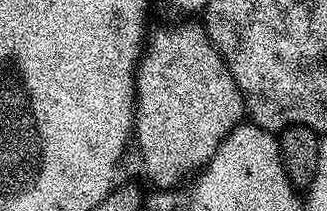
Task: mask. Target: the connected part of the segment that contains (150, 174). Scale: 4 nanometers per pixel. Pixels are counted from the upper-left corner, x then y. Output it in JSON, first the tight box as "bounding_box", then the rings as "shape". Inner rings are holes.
{"bounding_box":[133,19,245,189],"shape":[[[195,19],[184,21],[187,21],[184,25],[175,25],[172,29],[159,29],[152,37],[150,34],[135,71],[135,128],[133,130],[133,137],[136,142],[139,140],[139,157],[143,160],[143,169],[147,172],[147,177],[152,181],[152,186],[155,189],[173,189],[182,186],[181,183],[186,177],[192,176],[191,178],[194,178],[196,174],[210,163],[217,151],[217,147],[221,147],[221,143],[231,133],[231,130],[236,129],[245,117],[243,92],[237,87],[237,83],[233,79],[229,67],[223,62],[223,56],[215,50],[215,44],[209,39],[206,28],[200,22],[198,25]]]}

